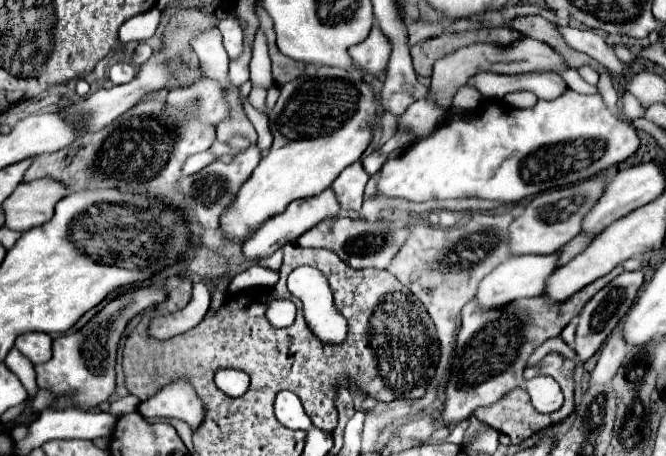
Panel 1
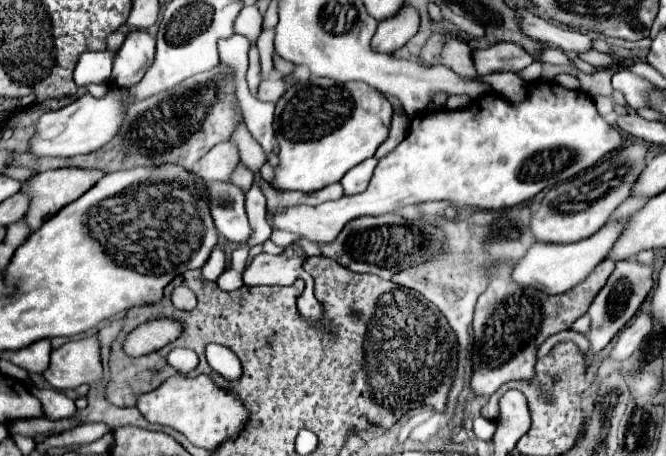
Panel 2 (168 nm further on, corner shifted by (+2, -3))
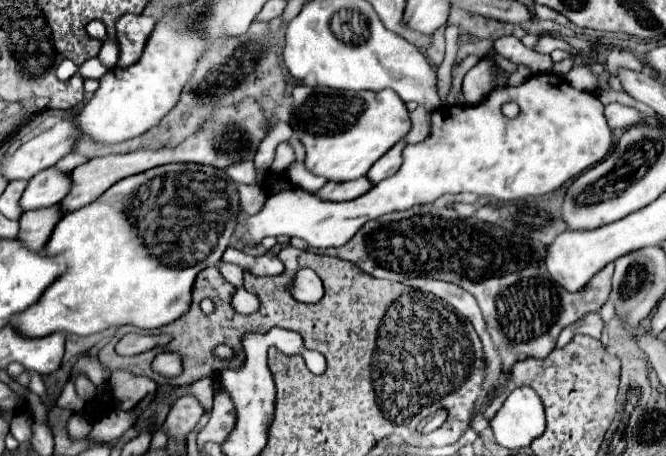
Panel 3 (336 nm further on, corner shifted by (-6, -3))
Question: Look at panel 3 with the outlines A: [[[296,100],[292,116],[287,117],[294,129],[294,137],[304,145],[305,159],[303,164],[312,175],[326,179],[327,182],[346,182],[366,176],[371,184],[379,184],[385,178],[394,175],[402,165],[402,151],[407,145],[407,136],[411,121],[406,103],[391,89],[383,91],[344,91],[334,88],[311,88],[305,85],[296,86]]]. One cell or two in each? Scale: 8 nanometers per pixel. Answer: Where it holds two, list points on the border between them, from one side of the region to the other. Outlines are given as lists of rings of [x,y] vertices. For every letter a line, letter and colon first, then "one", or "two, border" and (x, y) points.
A: two, border (404, 139), (399, 139), (392, 145), (367, 170), (366, 175)

